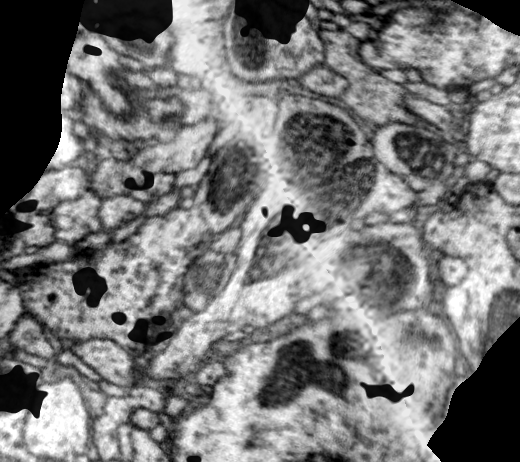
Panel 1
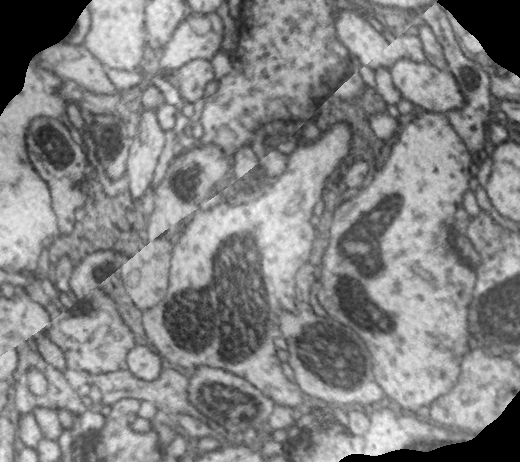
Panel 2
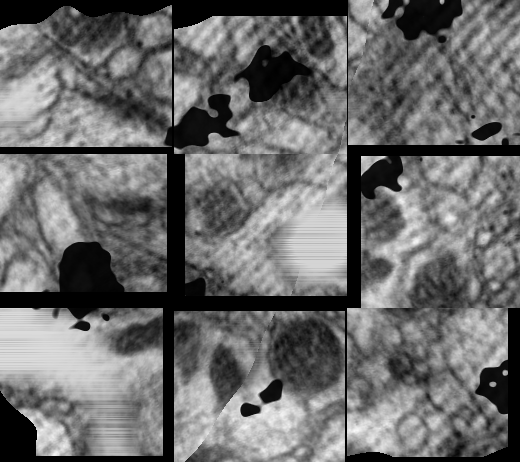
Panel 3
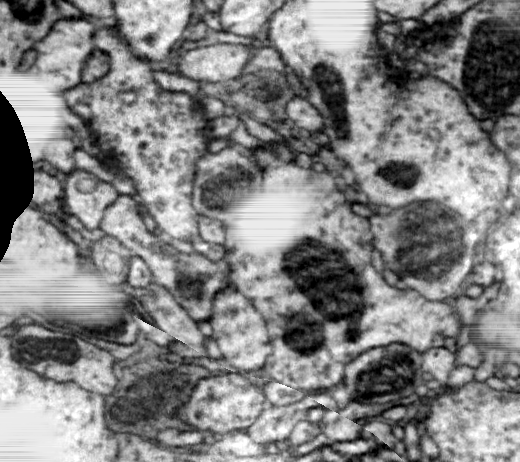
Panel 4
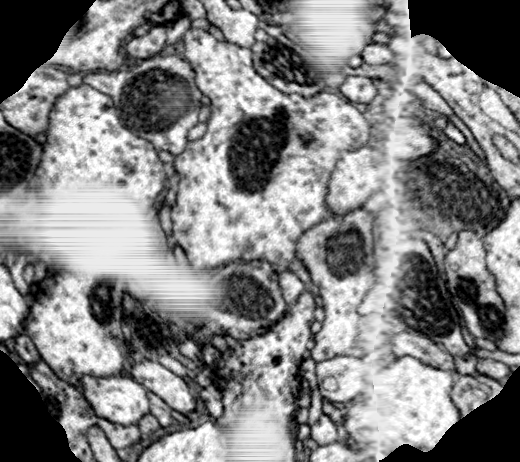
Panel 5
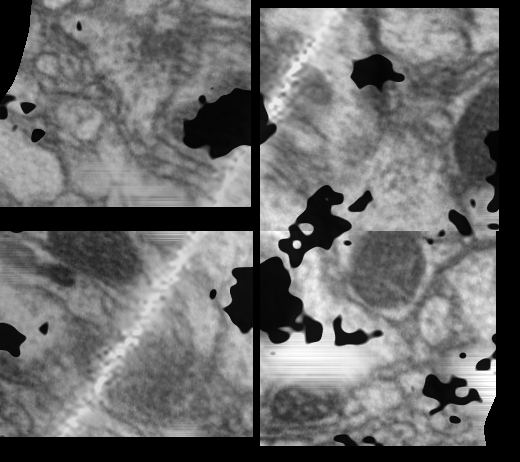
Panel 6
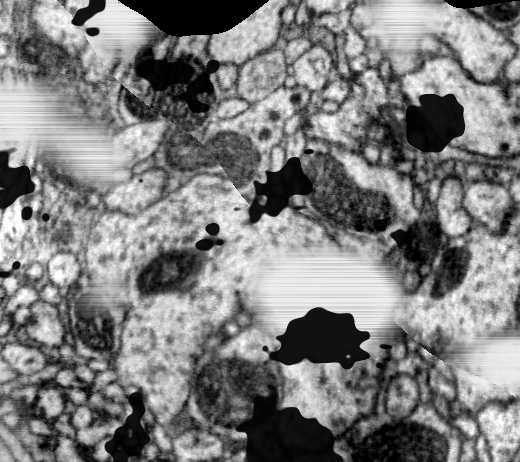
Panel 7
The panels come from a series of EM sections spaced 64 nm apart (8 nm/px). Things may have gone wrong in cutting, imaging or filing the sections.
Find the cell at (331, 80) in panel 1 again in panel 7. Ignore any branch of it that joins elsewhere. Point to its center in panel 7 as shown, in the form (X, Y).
(62, 269)

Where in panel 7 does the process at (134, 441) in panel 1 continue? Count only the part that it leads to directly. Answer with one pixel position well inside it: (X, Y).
(486, 202)

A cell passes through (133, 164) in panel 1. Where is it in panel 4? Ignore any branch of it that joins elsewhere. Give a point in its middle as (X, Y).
(181, 329)

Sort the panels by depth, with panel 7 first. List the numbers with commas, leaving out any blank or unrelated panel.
7, 6, 5, 4, 3, 2, 1

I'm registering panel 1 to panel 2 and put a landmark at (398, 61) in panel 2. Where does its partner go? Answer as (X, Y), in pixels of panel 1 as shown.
(116, 429)

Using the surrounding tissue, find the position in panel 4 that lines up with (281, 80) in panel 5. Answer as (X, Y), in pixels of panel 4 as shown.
(375, 361)

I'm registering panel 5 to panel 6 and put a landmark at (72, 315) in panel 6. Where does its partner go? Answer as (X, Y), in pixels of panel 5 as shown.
(490, 255)

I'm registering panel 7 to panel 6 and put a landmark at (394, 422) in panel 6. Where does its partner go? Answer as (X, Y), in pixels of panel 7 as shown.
(90, 409)

